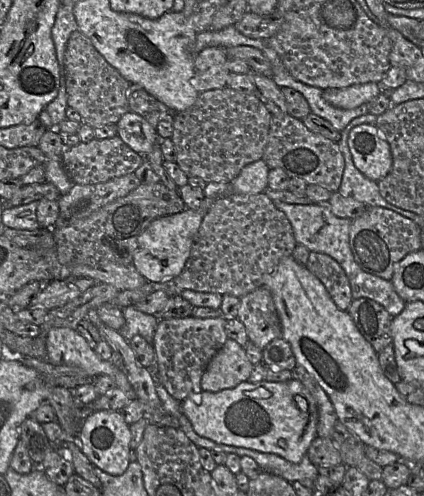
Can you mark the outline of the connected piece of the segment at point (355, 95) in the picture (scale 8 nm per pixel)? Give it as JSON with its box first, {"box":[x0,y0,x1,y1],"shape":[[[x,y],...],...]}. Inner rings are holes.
{"box":[323,83,382,110],"shape":[[[378,83],[352,85],[347,88],[327,88],[323,90],[324,99],[332,106],[350,110],[367,104],[380,95],[382,88]]]}

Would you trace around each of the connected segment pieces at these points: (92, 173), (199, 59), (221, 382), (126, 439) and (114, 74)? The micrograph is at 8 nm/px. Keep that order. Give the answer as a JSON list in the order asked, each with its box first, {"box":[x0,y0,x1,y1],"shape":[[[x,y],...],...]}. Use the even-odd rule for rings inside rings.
[{"box":[60,136,144,185],"shape":[[[119,136],[79,142],[73,147],[65,148],[60,157],[68,177],[77,185],[95,185],[132,174],[144,162],[144,156],[134,152]]]},{"box":[194,47,231,93],"shape":[[[207,47],[194,60],[194,86],[199,93],[228,86],[231,72],[226,67],[226,48]]]},{"box":[201,338,252,392],"shape":[[[228,338],[207,365],[201,377],[201,388],[210,392],[234,388],[248,380],[252,366],[245,349]]]},{"box":[77,411,131,475],"shape":[[[95,411],[81,423],[77,442],[89,461],[111,475],[123,474],[129,463],[131,432],[120,411]]]},{"box":[64,29,131,128],"shape":[[[78,29],[68,39],[64,68],[67,77],[67,104],[78,112],[81,122],[92,128],[116,125],[124,114],[130,112],[127,90],[131,83],[104,59]]]}]

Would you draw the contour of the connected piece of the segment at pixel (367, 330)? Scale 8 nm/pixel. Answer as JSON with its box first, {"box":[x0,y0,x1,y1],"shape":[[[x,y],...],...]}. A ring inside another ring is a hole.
{"box":[347,298,394,353],"shape":[[[359,298],[352,301],[347,312],[377,353],[392,344],[394,317],[382,305],[368,298]]]}

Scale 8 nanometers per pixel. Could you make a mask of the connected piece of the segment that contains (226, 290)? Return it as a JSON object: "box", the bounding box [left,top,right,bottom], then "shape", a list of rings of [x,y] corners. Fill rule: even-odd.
{"box":[111,193,297,309],"shape":[[[266,193],[256,195],[235,194],[218,198],[205,214],[199,230],[194,238],[190,256],[184,269],[177,277],[166,282],[146,282],[143,286],[120,291],[111,301],[115,306],[123,309],[134,306],[148,295],[156,291],[164,291],[171,296],[181,295],[184,290],[204,293],[230,294],[241,298],[253,290],[263,286],[280,260],[291,256],[297,243],[294,232],[287,216],[279,211]]]}

